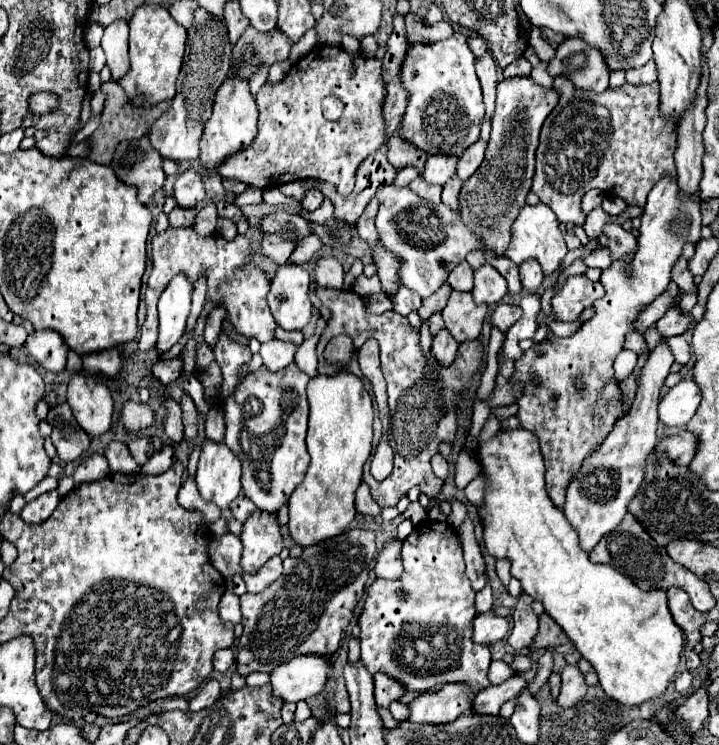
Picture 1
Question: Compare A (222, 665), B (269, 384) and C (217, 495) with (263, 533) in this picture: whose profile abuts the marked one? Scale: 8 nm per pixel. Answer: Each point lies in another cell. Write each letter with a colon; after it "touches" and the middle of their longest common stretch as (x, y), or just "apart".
A: apart
B: touches (266, 510)
C: apart

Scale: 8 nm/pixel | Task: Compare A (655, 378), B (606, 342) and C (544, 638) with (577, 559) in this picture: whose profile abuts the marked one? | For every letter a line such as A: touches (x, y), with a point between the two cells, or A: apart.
A: touches (575, 531)
B: touches (544, 466)
C: touches (558, 625)

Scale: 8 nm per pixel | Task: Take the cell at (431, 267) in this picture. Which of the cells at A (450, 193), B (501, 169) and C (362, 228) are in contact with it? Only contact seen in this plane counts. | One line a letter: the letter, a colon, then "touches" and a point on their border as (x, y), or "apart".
A: touches (448, 205)
B: touches (471, 230)
C: touches (376, 215)

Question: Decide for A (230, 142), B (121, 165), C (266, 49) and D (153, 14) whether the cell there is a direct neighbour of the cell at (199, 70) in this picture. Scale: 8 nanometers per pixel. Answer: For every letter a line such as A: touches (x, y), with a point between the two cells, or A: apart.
A: touches (210, 117)
B: touches (154, 148)
C: touches (230, 60)
D: touches (181, 66)

